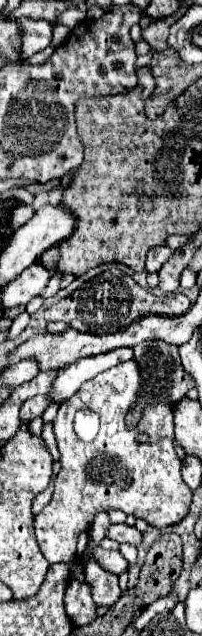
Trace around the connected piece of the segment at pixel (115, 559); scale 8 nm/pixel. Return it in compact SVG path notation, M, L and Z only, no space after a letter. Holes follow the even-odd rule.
M90 535L88 540L88 545L84 551L84 553L80 557L80 565L84 569L85 568L85 559L91 555L95 559L99 559L99 563L101 563L101 567L106 571L116 574L117 576L121 575L123 571L127 571L127 567L129 567L129 563L127 563L127 559L119 553L119 551L115 550L105 550L102 547L97 547L97 549L91 549L89 547ZM119 563L121 563L121 569L119 569Z

